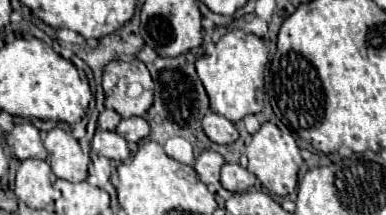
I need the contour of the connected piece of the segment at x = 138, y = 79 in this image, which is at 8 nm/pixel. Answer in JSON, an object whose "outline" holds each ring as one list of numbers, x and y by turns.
{"outline":[[139,59,111,61,103,71,103,91,105,91,105,107,115,109,121,117,145,115,153,103,153,81,147,67]]}

